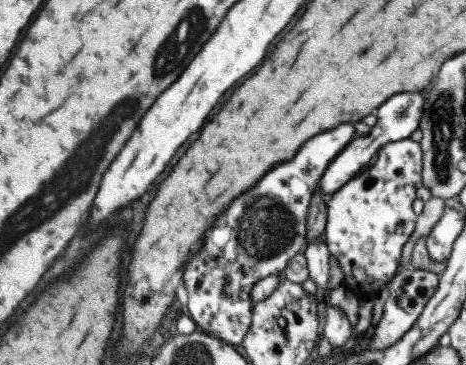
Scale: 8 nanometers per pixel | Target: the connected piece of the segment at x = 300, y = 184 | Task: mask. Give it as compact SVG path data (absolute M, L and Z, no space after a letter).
M338 125L334 131L326 131L308 139L290 161L268 169L268 173L264 173L264 177L260 177L260 181L248 189L248 197L246 193L240 193L240 197L234 197L234 201L226 207L228 211L224 209L224 213L216 215L212 229L208 229L204 235L200 251L196 257L188 259L188 265L184 265L181 283L187 295L186 311L198 331L217 337L231 346L241 344L251 324L254 304L249 296L251 287L267 275L281 273L284 266L288 265L288 260L303 251L306 244L307 209L312 192L318 187L327 165L355 137L353 125Z

